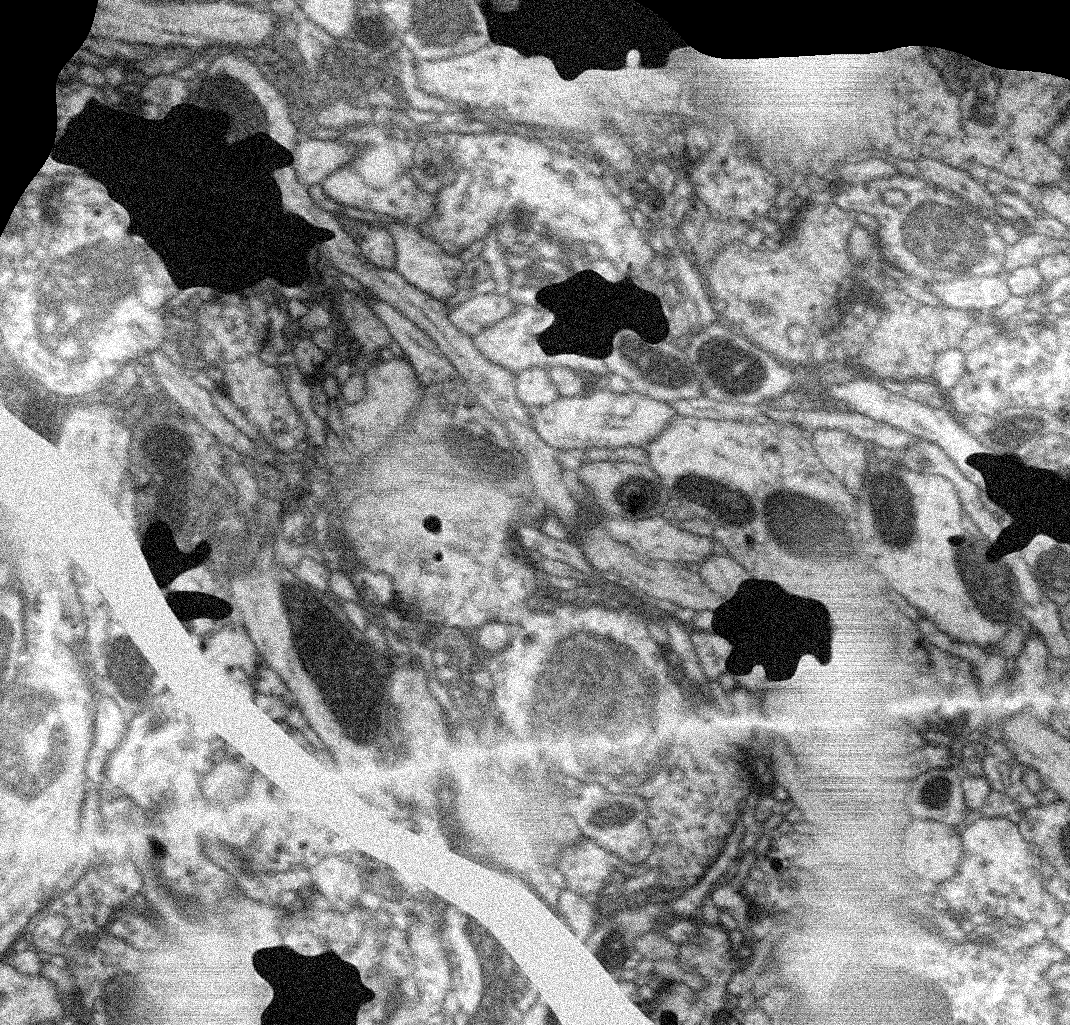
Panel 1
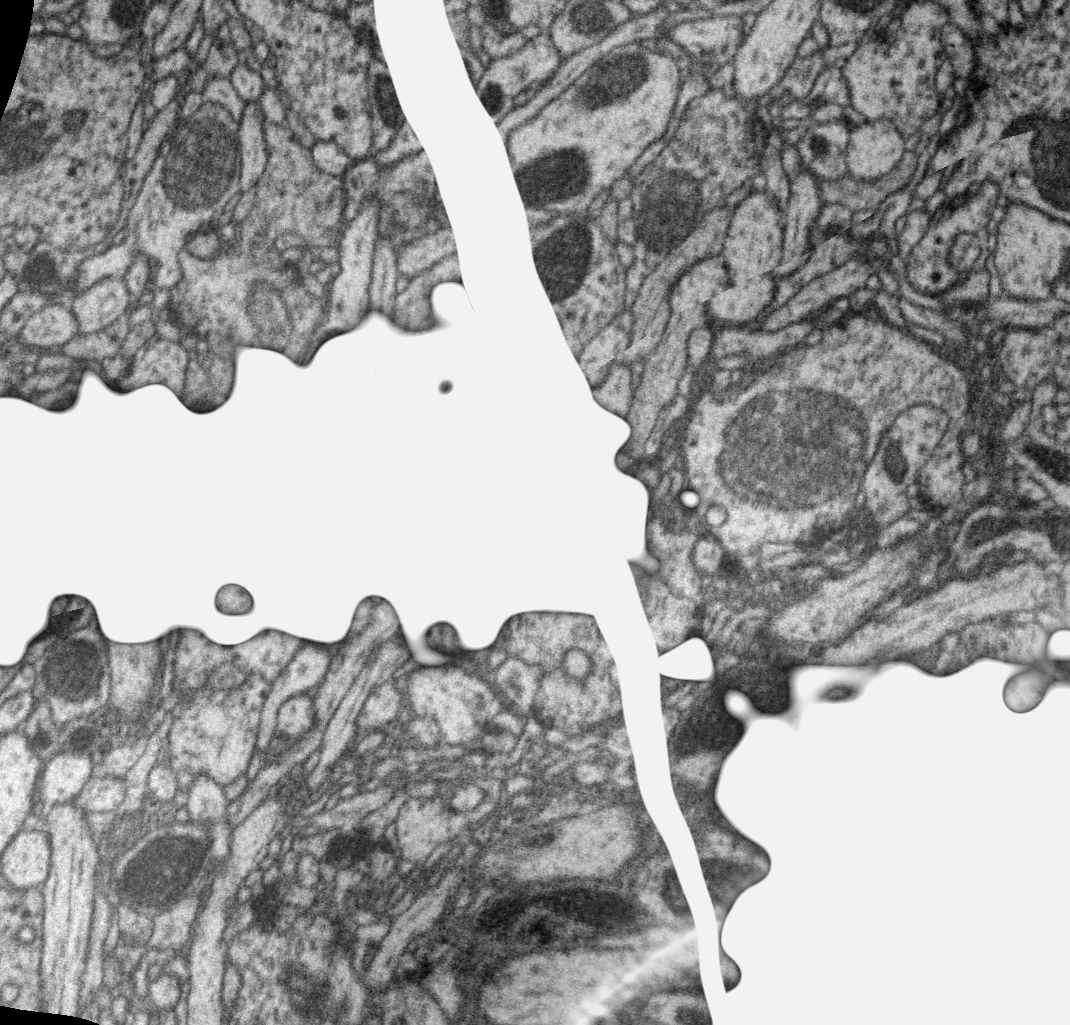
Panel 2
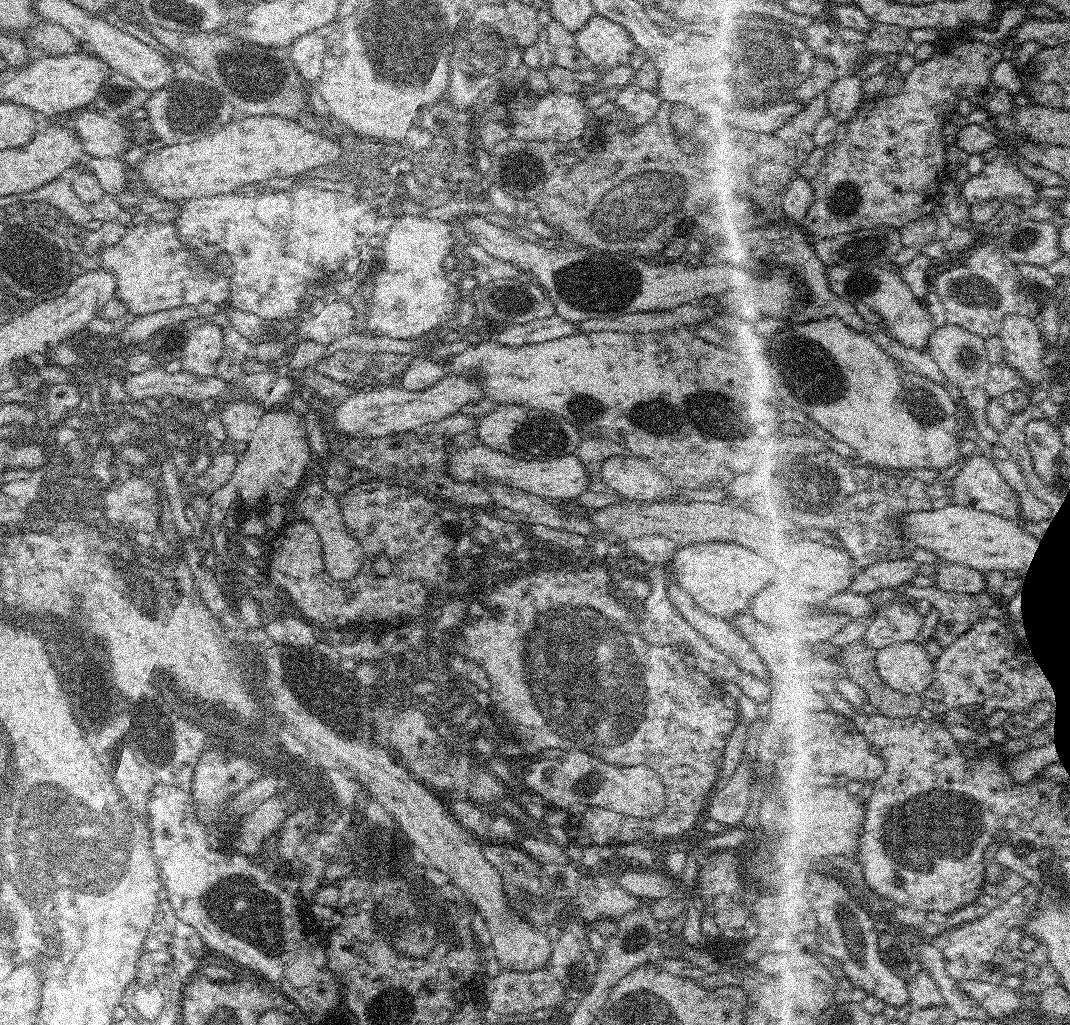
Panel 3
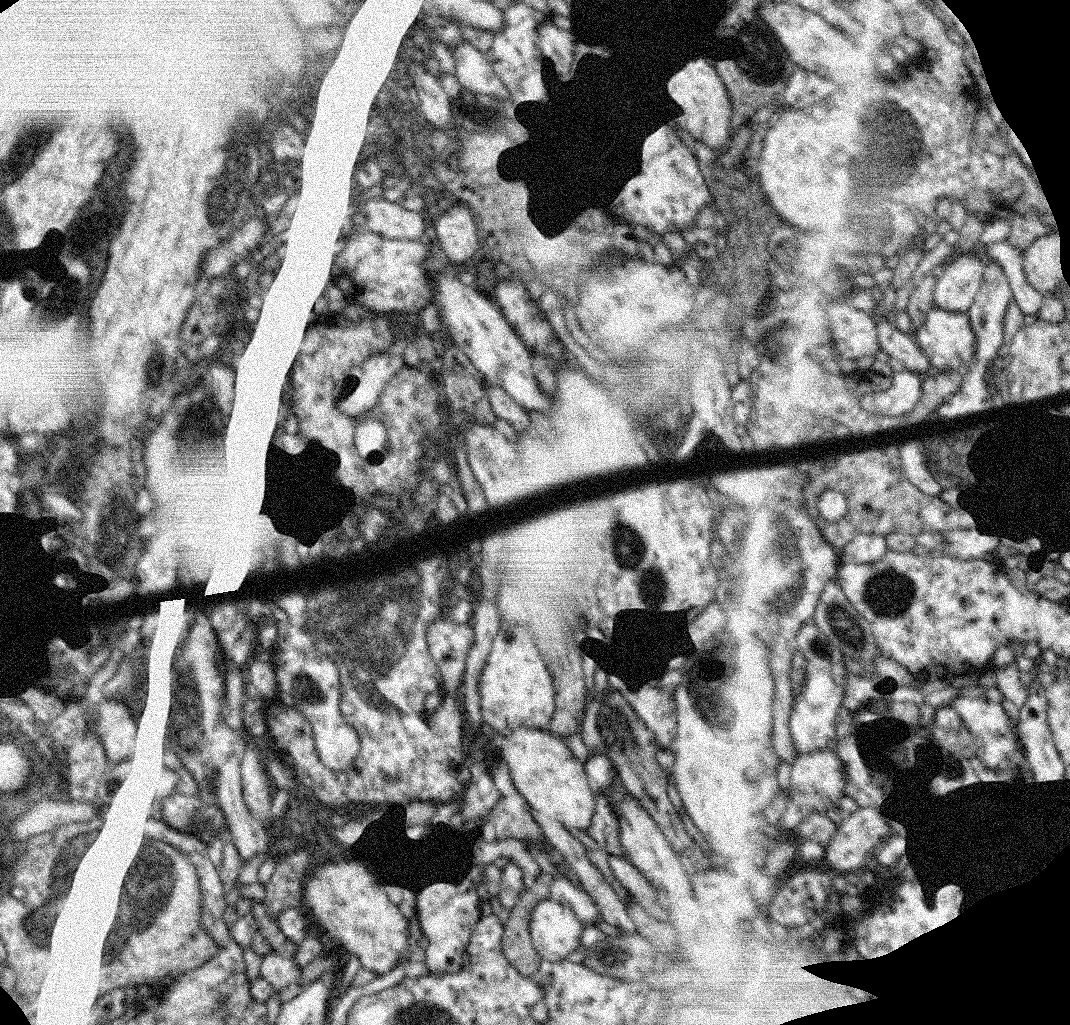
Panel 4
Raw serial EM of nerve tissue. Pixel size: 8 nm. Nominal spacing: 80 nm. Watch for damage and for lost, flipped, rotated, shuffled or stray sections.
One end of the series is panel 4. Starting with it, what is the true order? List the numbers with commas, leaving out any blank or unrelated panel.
4, 3, 2, 1

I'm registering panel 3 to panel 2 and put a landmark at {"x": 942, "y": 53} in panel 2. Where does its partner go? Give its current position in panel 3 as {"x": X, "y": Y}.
{"x": 1022, "y": 707}

